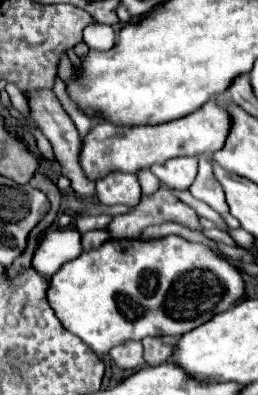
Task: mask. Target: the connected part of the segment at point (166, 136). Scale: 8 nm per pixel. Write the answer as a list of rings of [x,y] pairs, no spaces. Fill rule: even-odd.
[[[208,100],[206,104],[202,104],[202,108],[178,120],[158,126],[130,128],[130,132],[124,132],[124,128],[110,128],[110,124],[102,122],[94,124],[92,130],[82,138],[82,152],[78,160],[88,180],[94,182],[108,176],[110,172],[136,174],[144,168],[150,168],[152,164],[162,164],[178,156],[198,156],[198,154],[210,156],[212,152],[222,148],[228,128],[230,128],[230,116],[222,108],[218,108],[214,100]]]

